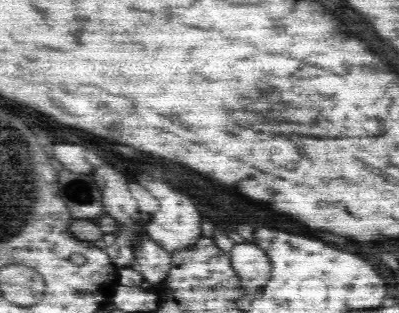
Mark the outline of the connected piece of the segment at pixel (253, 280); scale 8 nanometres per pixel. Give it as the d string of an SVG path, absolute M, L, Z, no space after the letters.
M238 239L229 255L231 255L231 267L237 278L241 279L241 291L244 296L260 293L264 284L271 278L273 270L265 251L254 242Z

